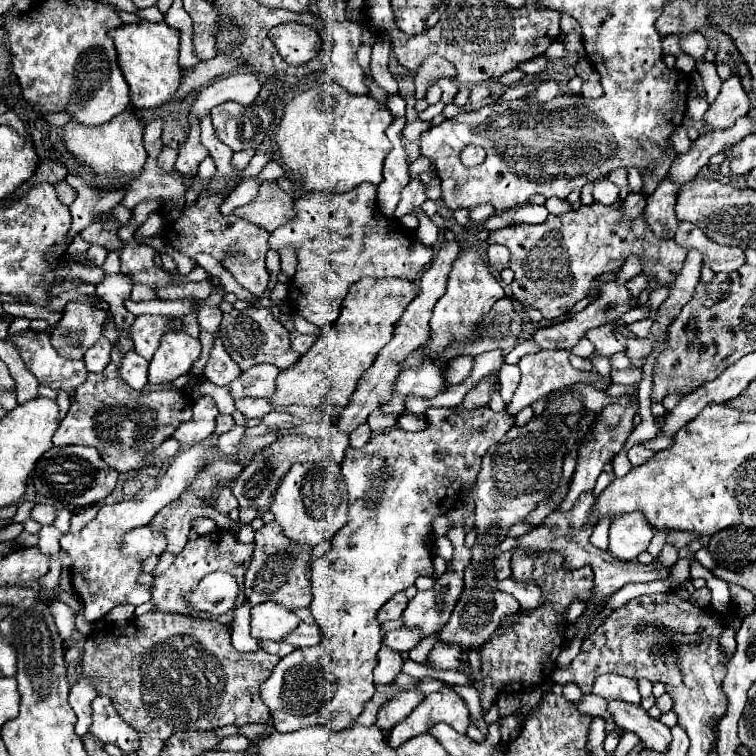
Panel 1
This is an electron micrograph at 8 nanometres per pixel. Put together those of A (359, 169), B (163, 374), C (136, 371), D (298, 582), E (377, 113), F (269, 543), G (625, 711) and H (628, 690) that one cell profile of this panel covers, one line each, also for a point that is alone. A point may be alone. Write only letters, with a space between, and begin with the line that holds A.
A E
B
C
D F
G
H

